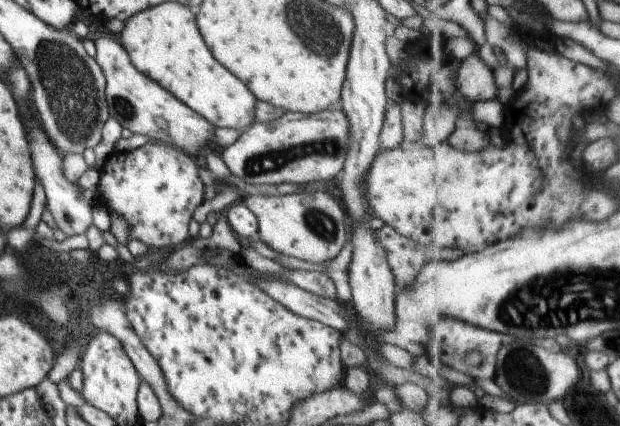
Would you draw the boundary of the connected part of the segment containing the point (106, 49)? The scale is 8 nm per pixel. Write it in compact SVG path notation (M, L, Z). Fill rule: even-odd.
M98 37L95 41L95 60L102 68L106 79L105 93L110 117L114 117L124 129L150 137L152 141L165 142L179 147L197 158L198 152L211 146L214 137L214 125L208 123L202 115L184 105L172 93L166 91L159 83L142 75L132 65L130 56L122 44L114 37Z

